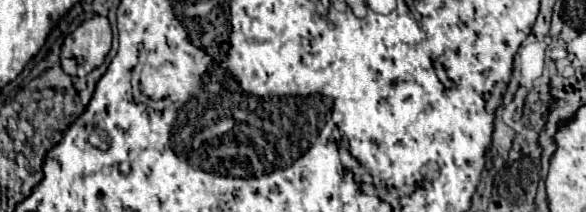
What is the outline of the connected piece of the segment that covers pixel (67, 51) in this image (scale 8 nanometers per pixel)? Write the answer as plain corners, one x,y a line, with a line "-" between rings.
94,16
80,24
70,36
66,36
60,52
62,70
68,76
88,76
98,68
112,48
112,30
106,18

